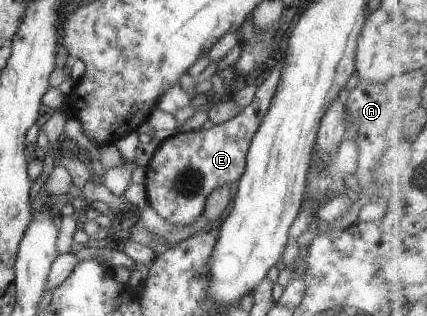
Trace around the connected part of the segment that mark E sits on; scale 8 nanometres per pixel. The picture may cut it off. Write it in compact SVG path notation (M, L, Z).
M280 58L269 75L256 85L254 99L233 118L207 129L175 131L156 146L144 174L144 192L151 211L168 223L189 224L202 214L206 196L211 190L223 185L229 186L238 180L245 168L251 137L269 108L283 63L284 58Z

